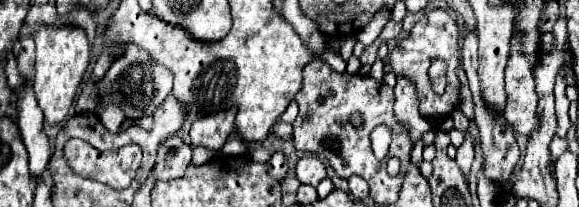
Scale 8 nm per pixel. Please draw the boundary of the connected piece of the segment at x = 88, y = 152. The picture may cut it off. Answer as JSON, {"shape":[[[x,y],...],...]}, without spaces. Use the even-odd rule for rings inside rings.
{"shape":[[[72,139],[66,145],[66,161],[78,175],[114,189],[126,189],[132,183],[140,159],[142,149],[138,145],[126,145],[116,151],[98,151],[80,139]]]}

